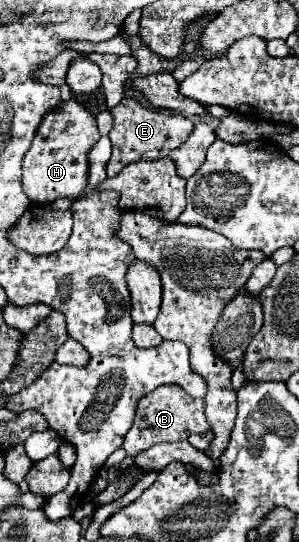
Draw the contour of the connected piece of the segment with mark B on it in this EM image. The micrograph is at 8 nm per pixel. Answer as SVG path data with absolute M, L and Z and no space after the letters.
M166 384L166 386L160 386L158 390L154 390L154 394L148 394L146 398L142 398L138 402L134 424L132 424L130 432L126 434L122 448L126 450L126 454L130 458L134 458L154 444L182 442L182 440L188 440L190 434L206 432L208 428L210 428L210 424L204 418L204 400L190 398L180 386Z

